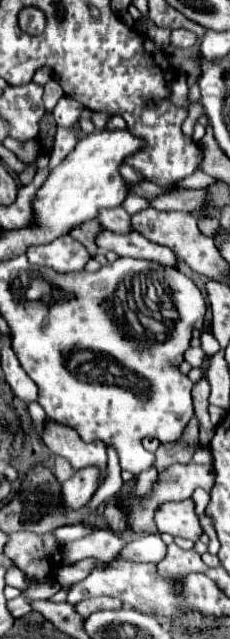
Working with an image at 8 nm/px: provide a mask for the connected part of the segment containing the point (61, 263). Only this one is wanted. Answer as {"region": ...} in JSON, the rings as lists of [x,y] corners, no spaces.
{"region":[[[68,234],[52,240],[50,244],[30,246],[26,250],[26,256],[28,260],[32,260],[32,264],[44,264],[58,272],[80,272],[90,260],[88,250]]]}

